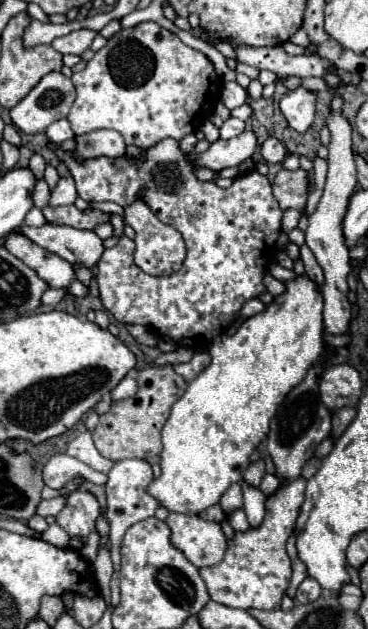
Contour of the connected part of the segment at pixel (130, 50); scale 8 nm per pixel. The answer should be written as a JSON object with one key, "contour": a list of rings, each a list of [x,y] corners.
{"contour":[[[153,21],[139,23],[133,29],[121,29],[115,33],[107,45],[93,55],[83,71],[73,73],[71,81],[77,89],[77,99],[67,119],[71,121],[75,135],[83,135],[95,129],[115,129],[125,137],[129,147],[137,149],[151,149],[167,137],[179,141],[181,137],[195,133],[199,125],[209,117],[219,97],[221,85],[213,63],[201,51],[187,47],[177,35]]]}

